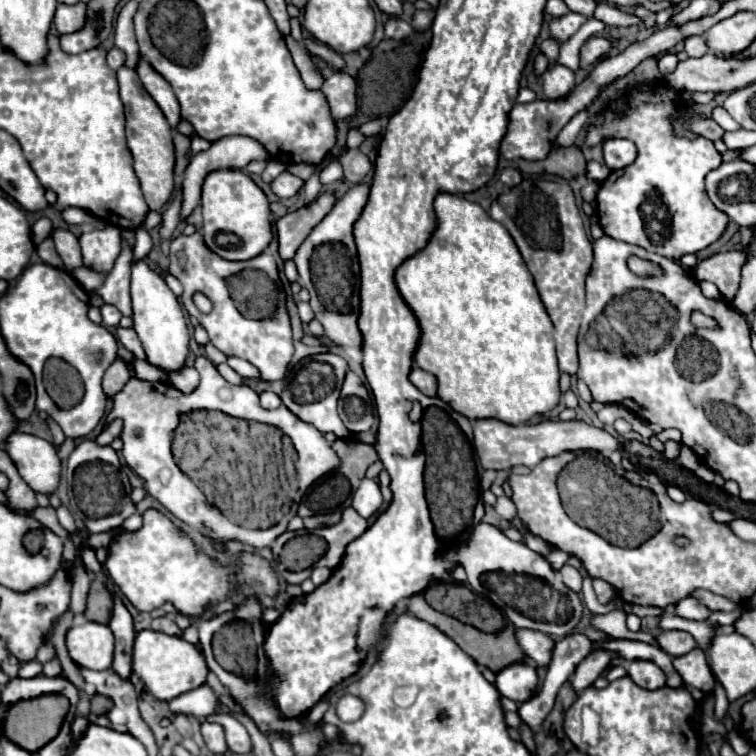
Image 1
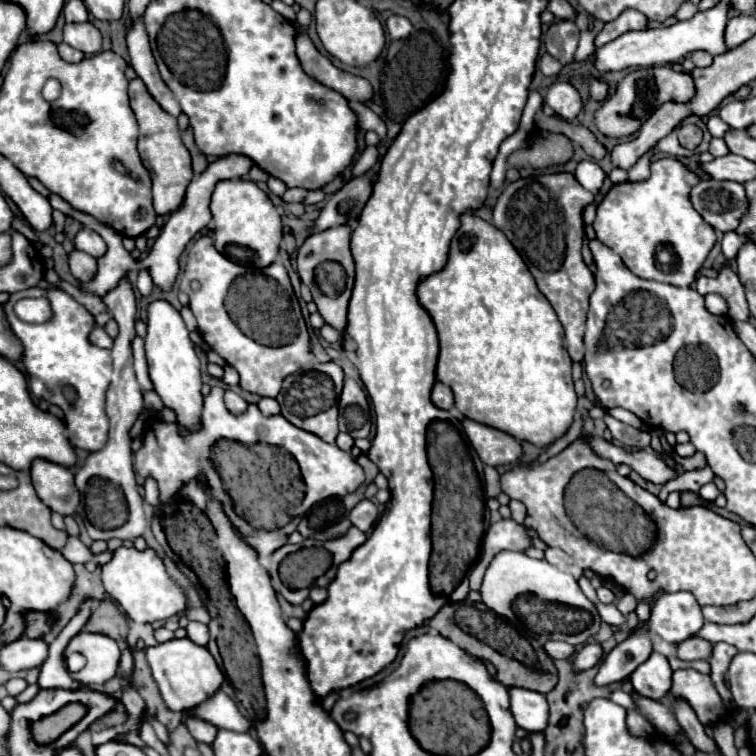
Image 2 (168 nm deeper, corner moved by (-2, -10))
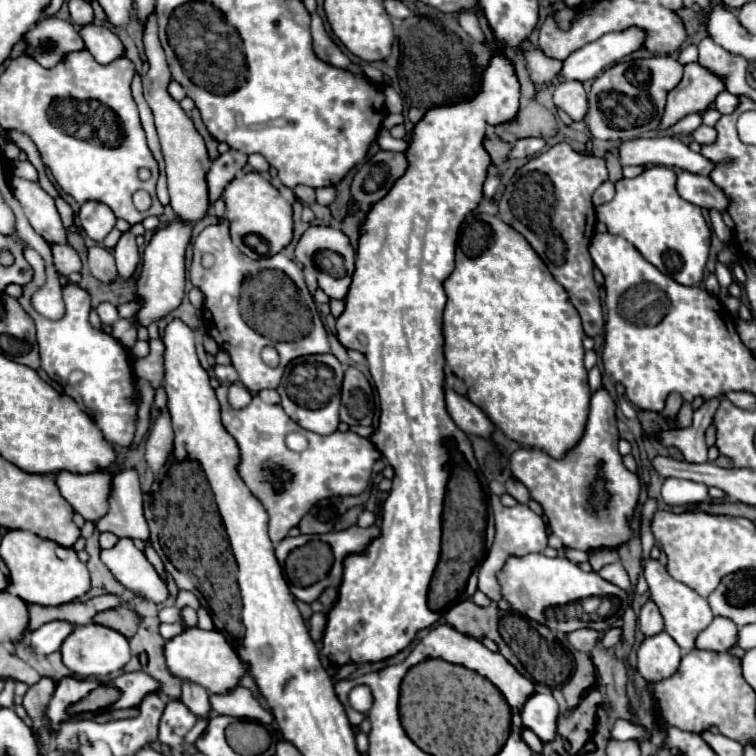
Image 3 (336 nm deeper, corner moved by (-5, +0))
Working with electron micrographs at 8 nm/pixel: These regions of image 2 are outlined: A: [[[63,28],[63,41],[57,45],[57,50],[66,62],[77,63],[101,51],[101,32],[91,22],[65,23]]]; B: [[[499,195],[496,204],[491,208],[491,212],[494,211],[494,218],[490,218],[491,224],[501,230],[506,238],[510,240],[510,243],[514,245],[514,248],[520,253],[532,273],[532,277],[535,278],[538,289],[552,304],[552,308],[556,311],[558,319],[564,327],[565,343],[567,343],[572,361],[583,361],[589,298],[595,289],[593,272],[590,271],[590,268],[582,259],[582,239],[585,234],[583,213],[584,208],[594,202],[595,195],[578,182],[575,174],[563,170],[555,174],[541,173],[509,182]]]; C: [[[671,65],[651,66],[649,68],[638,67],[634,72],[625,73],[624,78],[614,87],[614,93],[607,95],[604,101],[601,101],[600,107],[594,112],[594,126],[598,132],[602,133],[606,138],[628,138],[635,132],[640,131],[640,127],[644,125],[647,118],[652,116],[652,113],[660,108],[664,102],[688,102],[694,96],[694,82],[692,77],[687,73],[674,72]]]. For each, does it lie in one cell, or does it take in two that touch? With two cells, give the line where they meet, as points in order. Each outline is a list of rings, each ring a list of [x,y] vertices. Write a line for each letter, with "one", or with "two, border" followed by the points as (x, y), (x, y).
A: two, border (62, 41), (75, 47), (85, 55)
B: one
C: one

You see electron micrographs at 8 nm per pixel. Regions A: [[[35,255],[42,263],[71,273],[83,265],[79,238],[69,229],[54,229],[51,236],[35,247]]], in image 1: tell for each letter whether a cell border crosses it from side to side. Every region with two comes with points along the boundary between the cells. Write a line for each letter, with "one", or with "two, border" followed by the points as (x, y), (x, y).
A: two, border (51, 236), (54, 249), (61, 259), (63, 268)

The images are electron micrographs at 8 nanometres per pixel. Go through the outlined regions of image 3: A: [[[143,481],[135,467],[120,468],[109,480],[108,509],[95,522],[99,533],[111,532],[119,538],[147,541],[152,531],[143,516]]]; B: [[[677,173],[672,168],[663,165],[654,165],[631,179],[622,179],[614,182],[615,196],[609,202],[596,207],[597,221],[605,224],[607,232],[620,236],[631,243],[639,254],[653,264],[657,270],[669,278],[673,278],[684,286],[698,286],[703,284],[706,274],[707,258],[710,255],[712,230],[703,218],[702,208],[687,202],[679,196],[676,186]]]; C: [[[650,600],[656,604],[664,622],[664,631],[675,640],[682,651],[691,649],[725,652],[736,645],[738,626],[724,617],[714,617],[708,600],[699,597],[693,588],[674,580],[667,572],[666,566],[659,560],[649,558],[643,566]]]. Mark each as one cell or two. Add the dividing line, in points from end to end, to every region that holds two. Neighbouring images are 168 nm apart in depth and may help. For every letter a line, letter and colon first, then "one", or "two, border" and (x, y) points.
A: one
B: one
C: two, border (714, 617), (695, 637), (694, 648)

